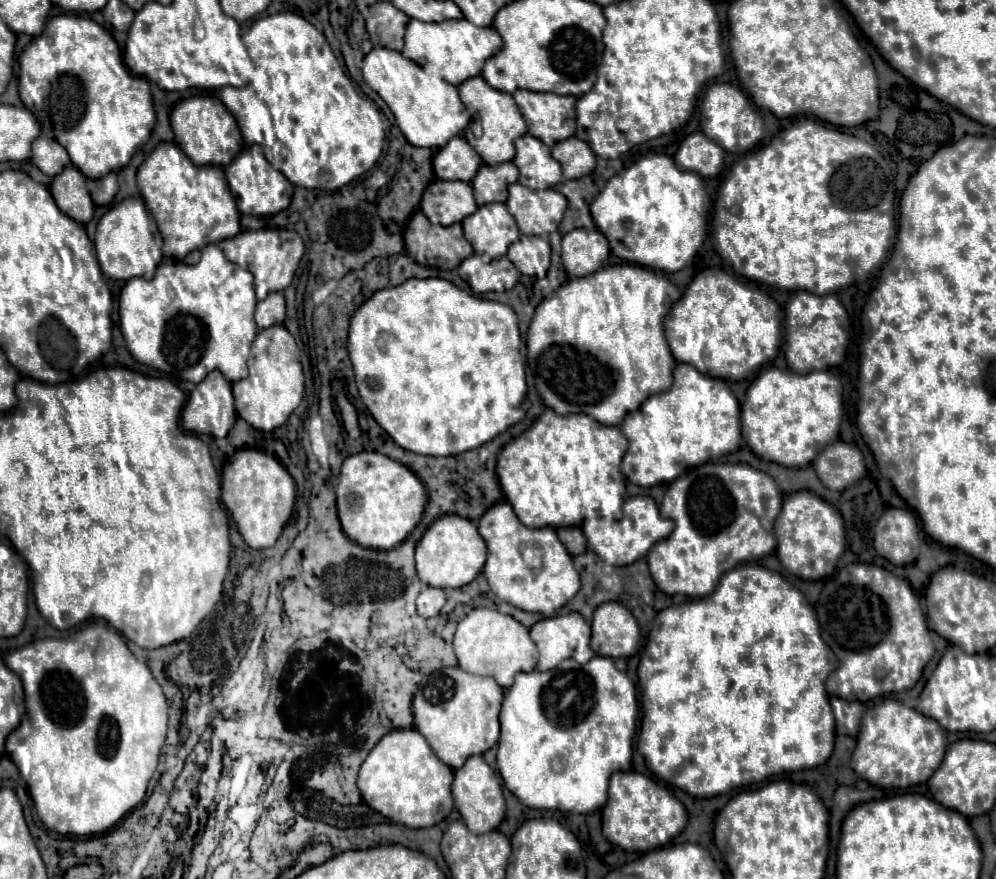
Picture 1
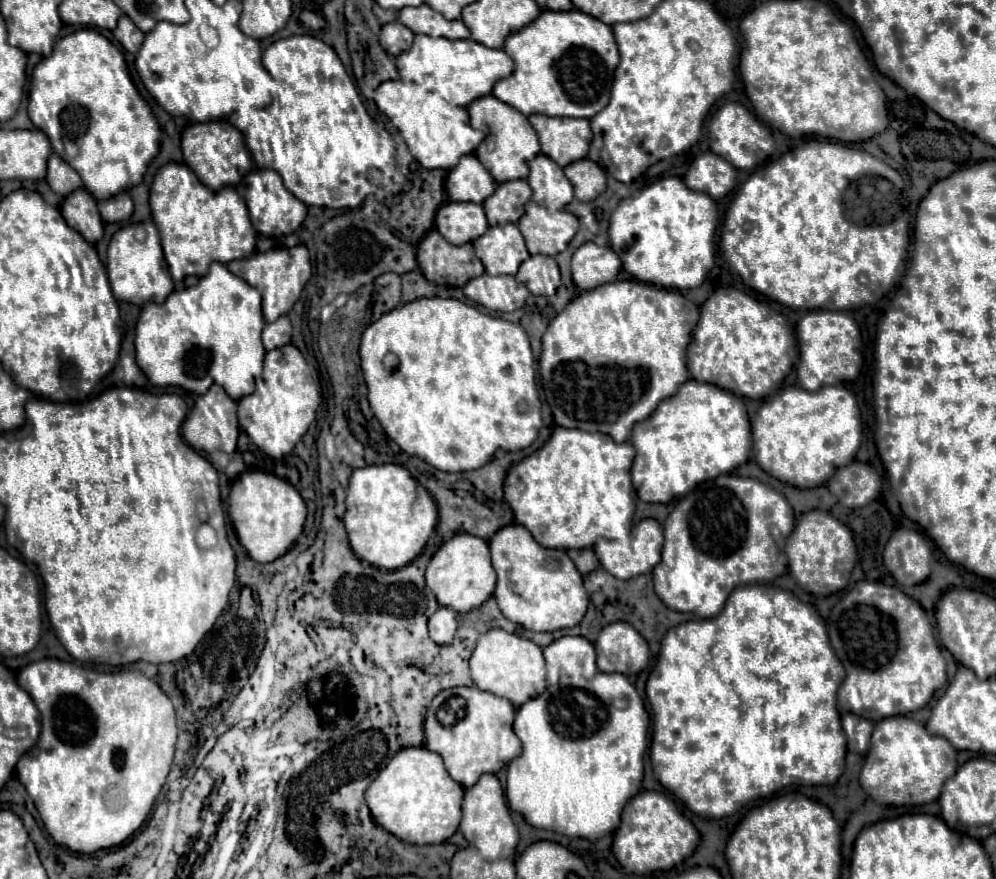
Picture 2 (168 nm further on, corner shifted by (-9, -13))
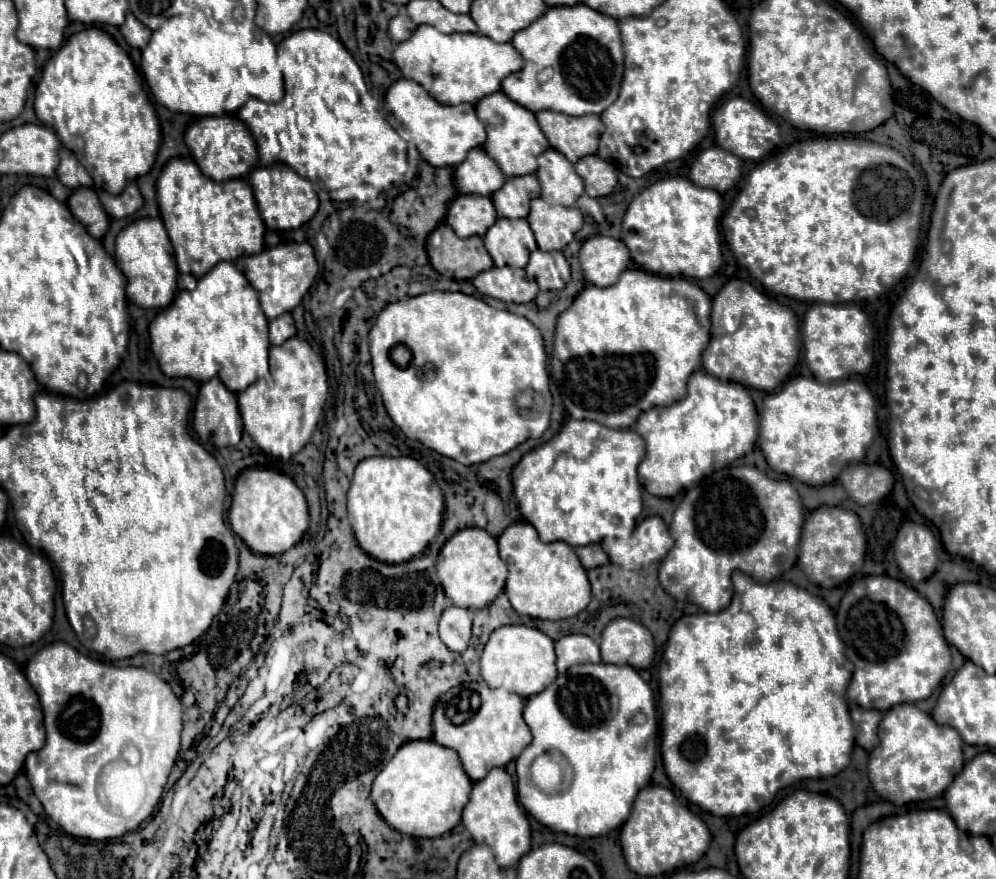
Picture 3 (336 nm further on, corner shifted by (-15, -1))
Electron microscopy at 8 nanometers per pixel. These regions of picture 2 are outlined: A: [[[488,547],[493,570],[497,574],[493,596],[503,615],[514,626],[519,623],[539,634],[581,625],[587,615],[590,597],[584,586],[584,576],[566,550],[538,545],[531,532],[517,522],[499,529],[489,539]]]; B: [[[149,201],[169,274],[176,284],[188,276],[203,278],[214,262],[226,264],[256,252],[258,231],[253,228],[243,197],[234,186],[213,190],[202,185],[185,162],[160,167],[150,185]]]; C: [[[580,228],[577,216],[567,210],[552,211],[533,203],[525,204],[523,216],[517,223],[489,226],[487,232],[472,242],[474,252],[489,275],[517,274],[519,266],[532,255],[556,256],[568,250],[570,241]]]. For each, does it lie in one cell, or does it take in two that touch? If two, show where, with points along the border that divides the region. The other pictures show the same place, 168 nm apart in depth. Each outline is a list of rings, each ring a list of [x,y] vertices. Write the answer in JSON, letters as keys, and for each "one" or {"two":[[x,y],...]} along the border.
{"A":"one","B":"one","C":{"two":[[516,223],[523,239],[530,255]]}}

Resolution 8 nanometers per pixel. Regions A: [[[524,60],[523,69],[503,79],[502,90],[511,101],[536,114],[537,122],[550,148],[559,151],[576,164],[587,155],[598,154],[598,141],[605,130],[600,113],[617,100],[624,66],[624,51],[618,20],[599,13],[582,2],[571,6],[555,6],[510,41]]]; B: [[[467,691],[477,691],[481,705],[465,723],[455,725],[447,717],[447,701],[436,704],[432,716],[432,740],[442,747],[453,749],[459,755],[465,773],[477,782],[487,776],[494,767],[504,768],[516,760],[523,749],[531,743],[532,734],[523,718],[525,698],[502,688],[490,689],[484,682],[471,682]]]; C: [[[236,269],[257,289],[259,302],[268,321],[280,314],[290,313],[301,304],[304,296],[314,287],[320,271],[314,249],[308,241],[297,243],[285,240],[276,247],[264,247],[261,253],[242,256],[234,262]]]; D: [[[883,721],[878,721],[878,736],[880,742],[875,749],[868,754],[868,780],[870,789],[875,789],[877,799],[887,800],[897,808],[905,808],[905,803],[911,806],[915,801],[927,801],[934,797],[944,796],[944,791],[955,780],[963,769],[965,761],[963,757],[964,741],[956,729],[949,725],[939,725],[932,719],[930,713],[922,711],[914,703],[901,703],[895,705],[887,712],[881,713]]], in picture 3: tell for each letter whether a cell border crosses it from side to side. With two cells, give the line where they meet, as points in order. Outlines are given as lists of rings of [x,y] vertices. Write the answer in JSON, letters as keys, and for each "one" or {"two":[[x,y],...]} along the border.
{"A":{"two":[[535,113],[538,110],[545,109],[575,116],[583,114],[599,115]]},"B":"one","C":"one","D":"one"}

